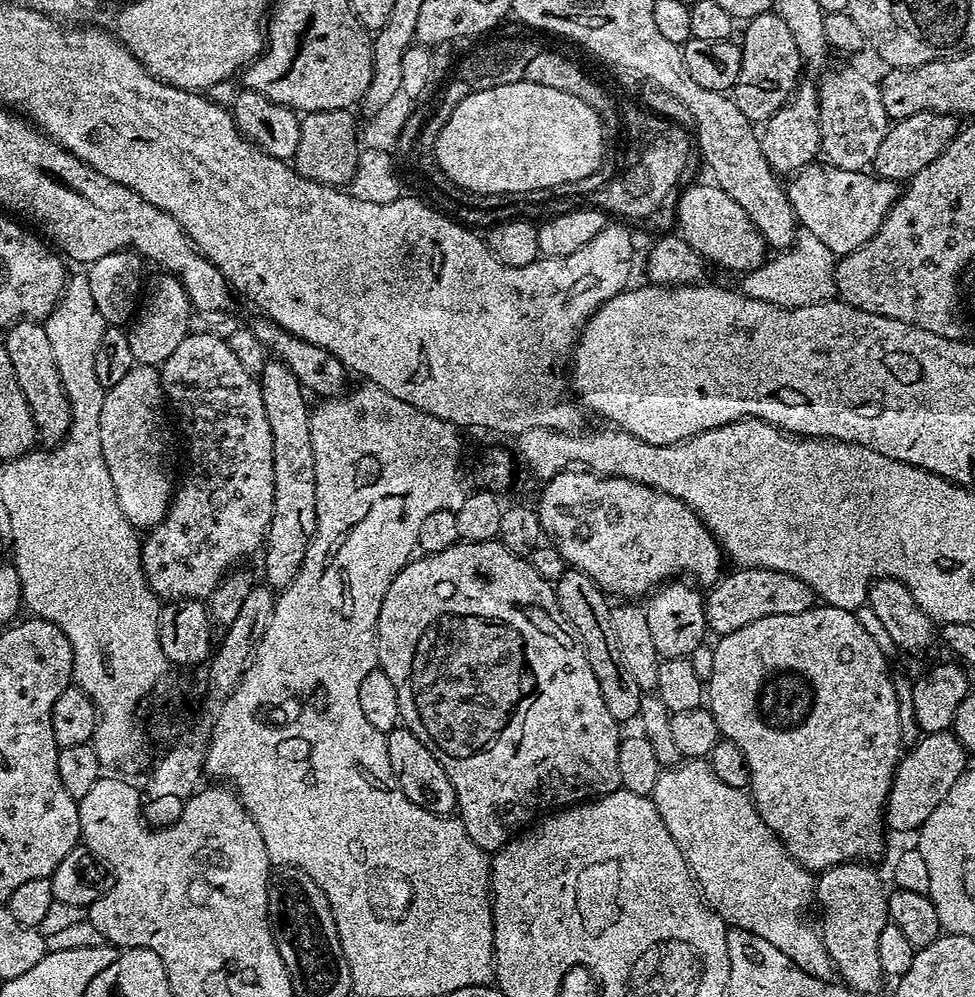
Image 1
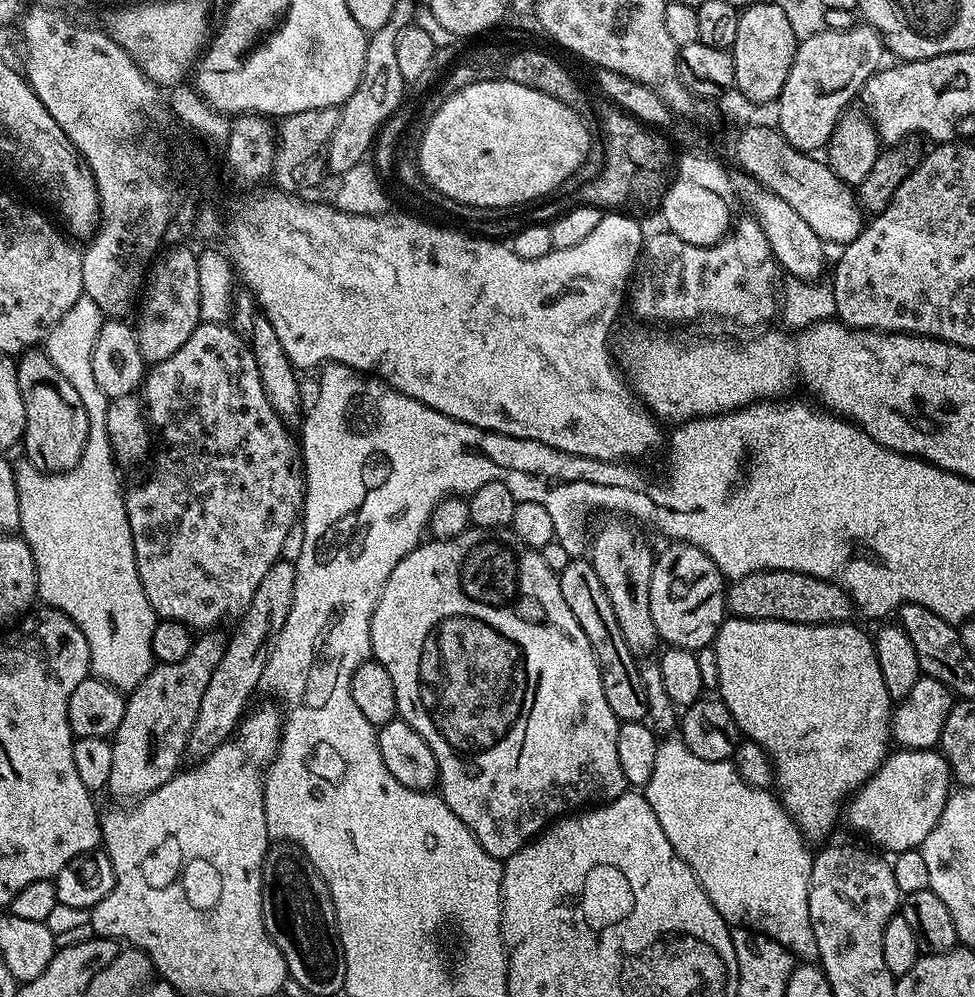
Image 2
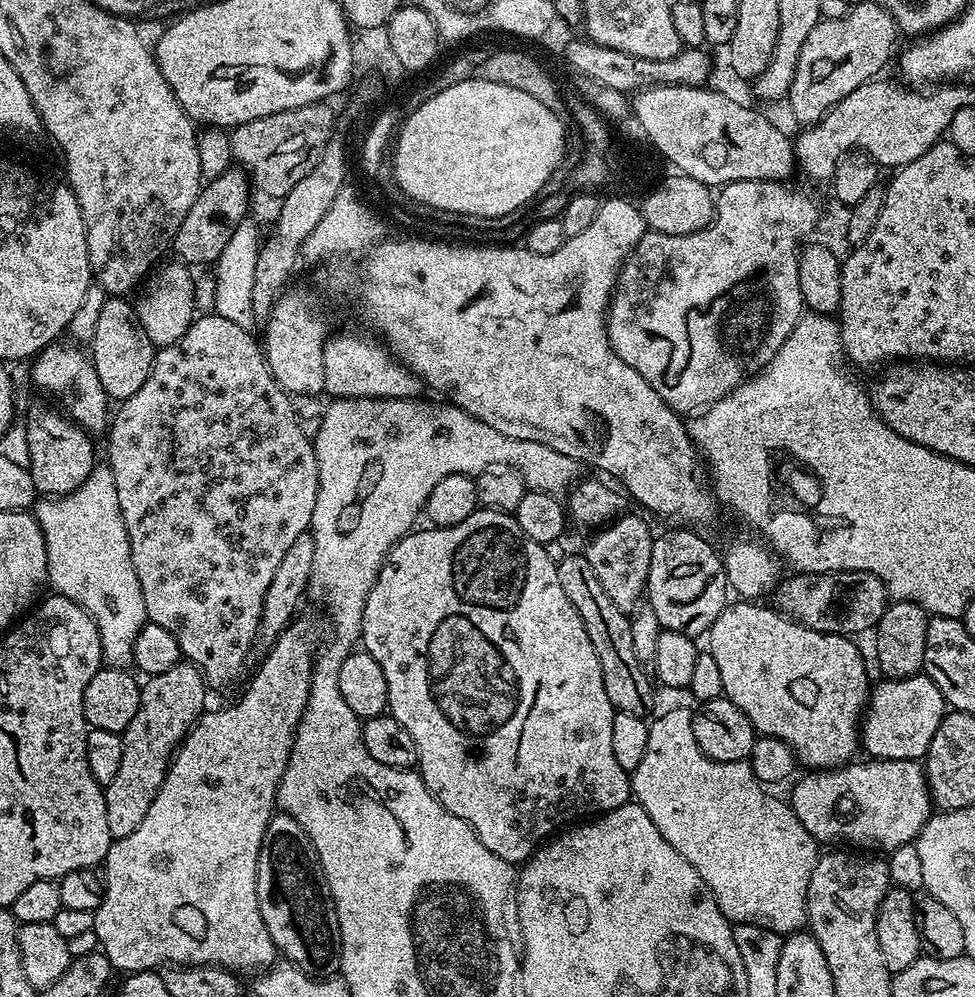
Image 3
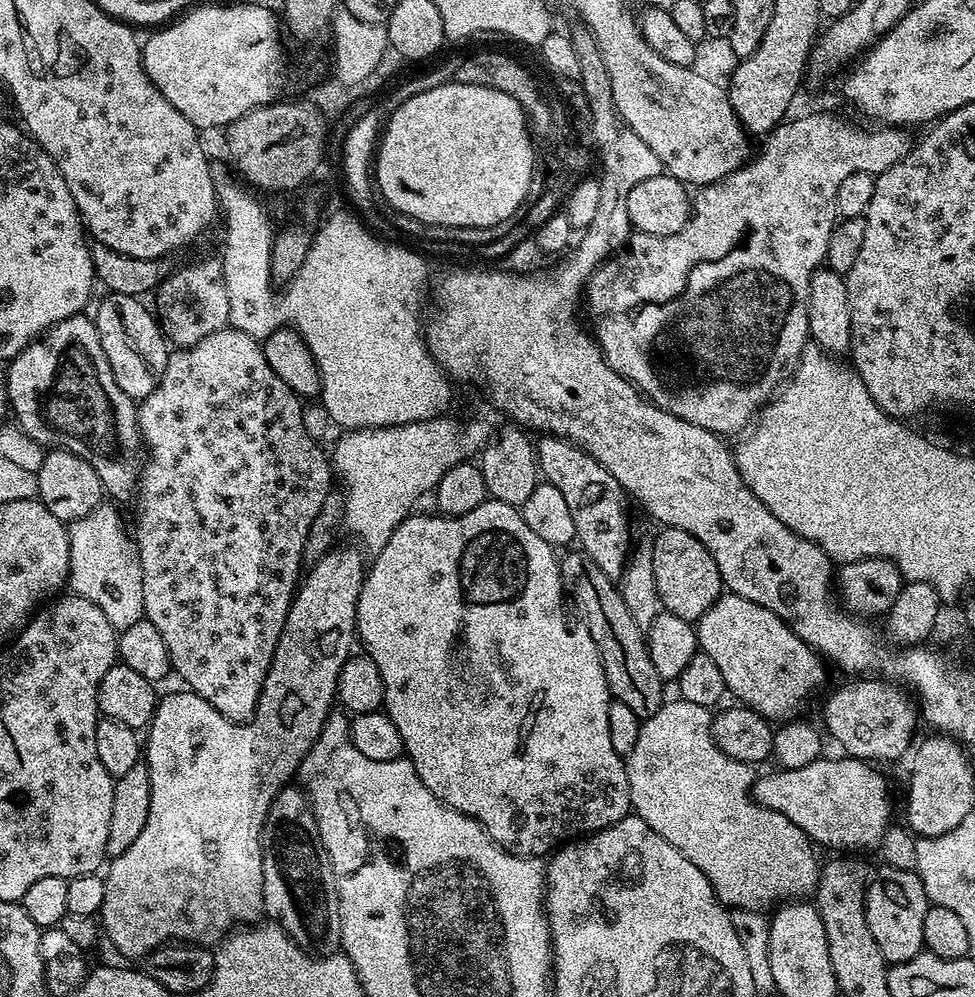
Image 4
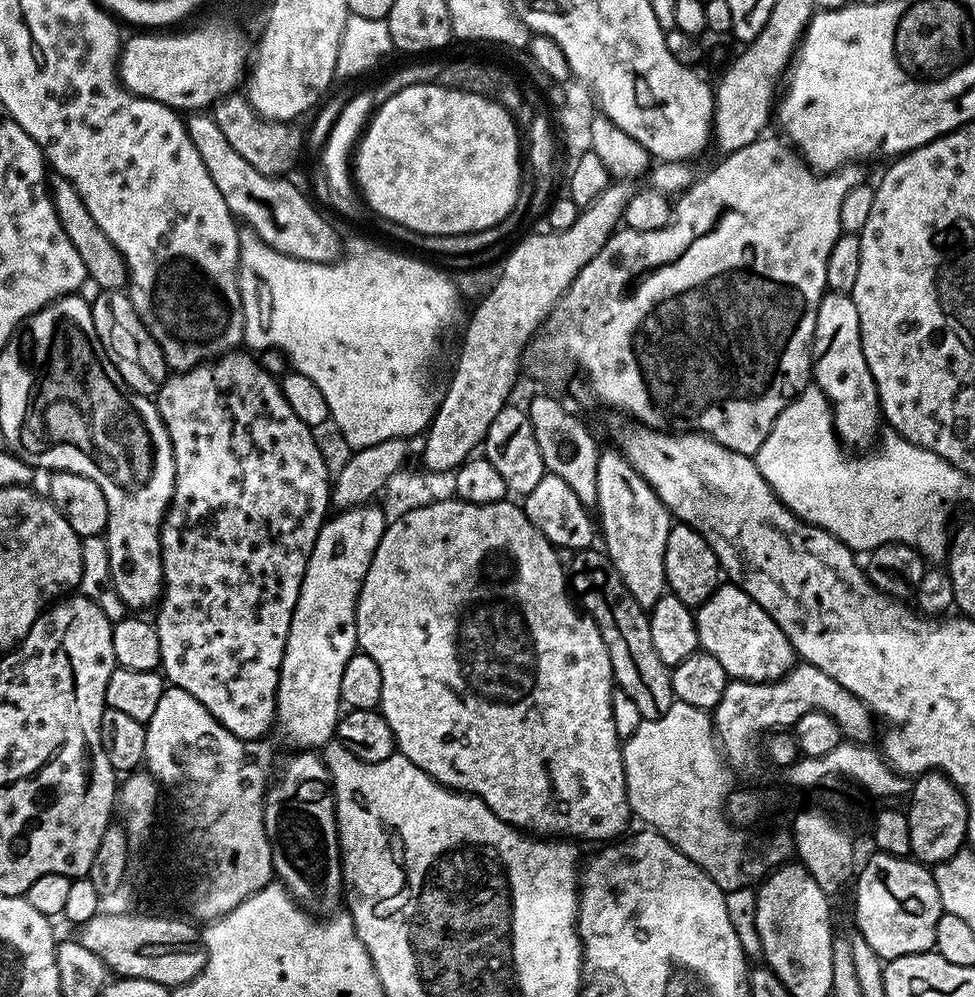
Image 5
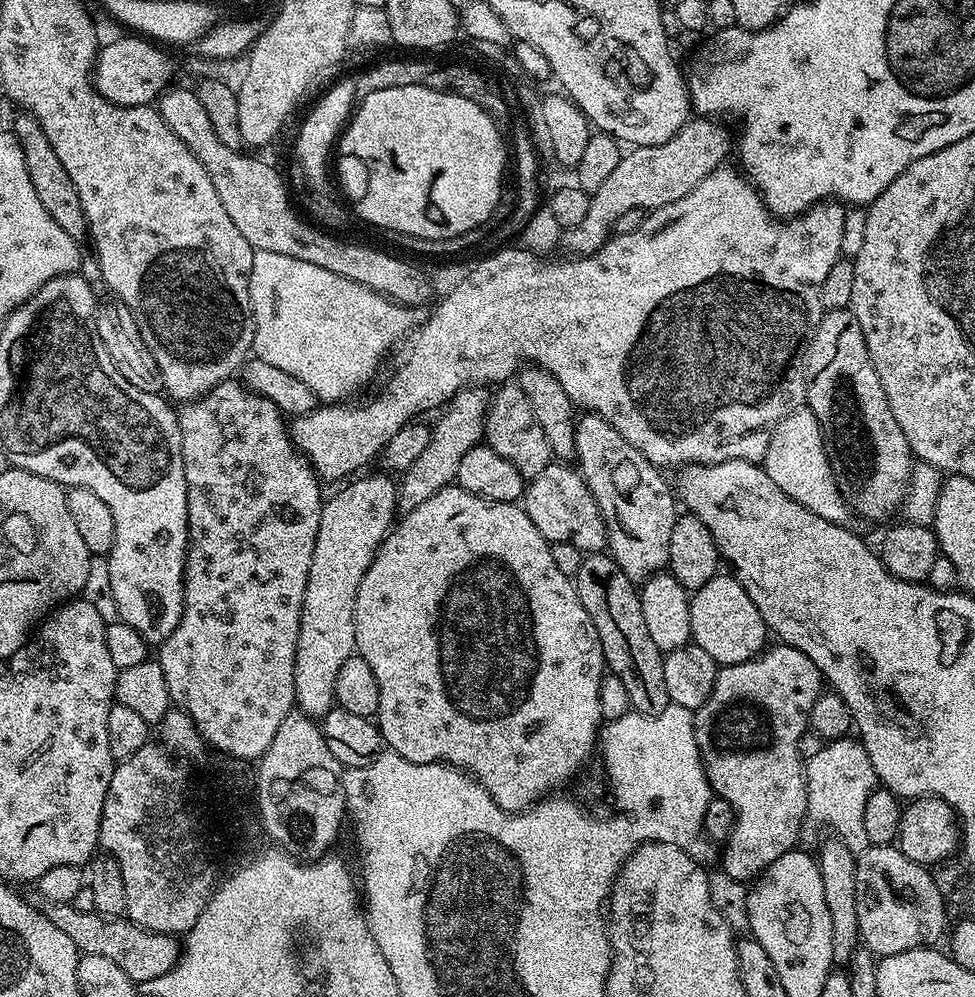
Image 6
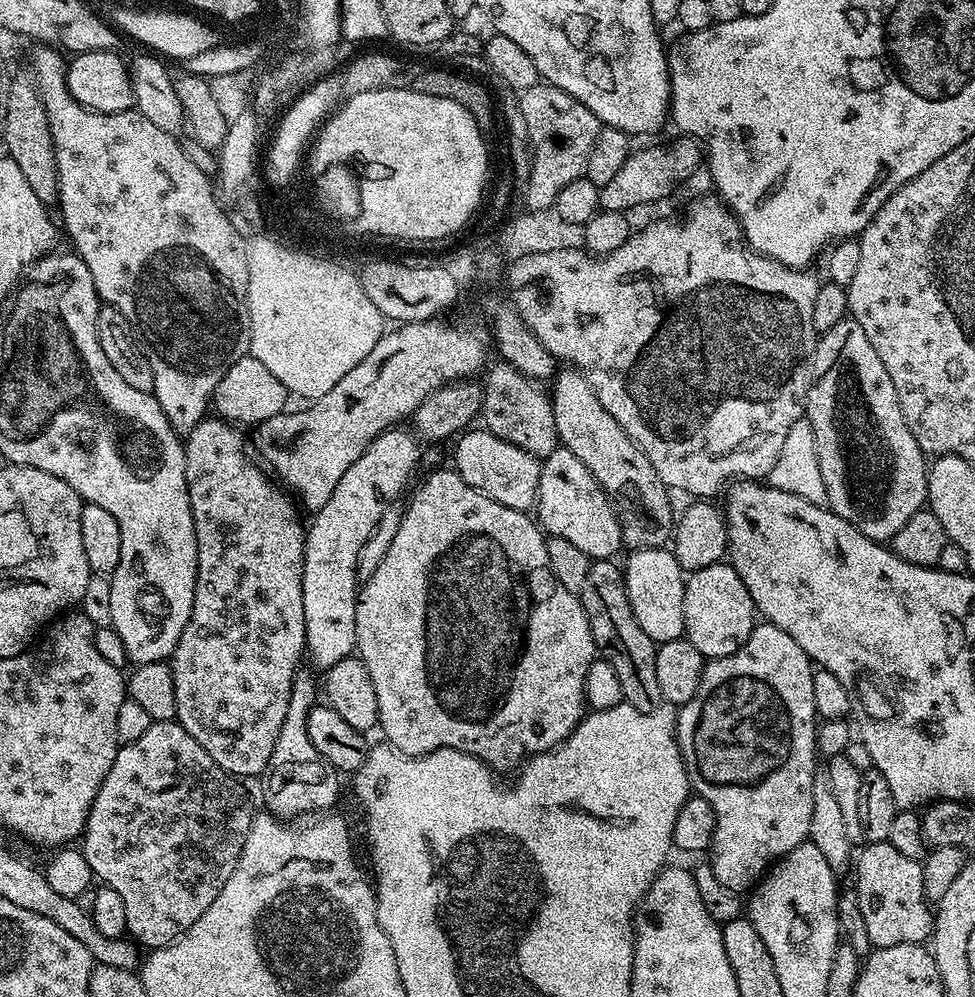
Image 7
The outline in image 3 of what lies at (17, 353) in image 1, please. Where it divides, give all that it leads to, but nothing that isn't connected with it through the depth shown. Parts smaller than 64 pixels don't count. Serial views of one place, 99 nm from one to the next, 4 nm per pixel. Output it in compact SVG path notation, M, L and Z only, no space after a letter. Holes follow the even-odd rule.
M36 408L28 416L28 425L24 428L24 444L28 447L26 467L35 484L35 491L48 496L64 495L72 491L91 474L98 463L96 452L92 449L93 437L85 432L75 420L64 415L61 411L55 412L52 408Z

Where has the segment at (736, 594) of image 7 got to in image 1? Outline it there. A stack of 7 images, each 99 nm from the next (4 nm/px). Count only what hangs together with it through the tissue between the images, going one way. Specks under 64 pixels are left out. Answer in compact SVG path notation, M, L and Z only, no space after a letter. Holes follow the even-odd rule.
M813 606L802 614L774 614L770 618L758 618L758 622L750 622L750 626L742 626L742 630L734 630L734 634L726 634L715 641L714 674L710 674L706 682L706 704L718 722L721 737L732 742L746 758L750 799L762 822L766 822L786 851L807 872L813 874L822 873L839 864L875 861L875 856L884 848L885 808L902 757L896 681L893 674L888 673L888 660L879 642L868 633L867 626L858 617L856 612L847 612L841 608Z

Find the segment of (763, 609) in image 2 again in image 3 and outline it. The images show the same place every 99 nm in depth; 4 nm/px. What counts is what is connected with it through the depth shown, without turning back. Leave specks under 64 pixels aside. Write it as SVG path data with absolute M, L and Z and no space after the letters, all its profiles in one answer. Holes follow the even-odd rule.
M831 572L831 573L797 573L796 576L785 575L775 585L771 603L782 616L789 617L804 627L816 629L822 633L858 636L865 629L871 631L888 605L888 595L884 583L865 572Z

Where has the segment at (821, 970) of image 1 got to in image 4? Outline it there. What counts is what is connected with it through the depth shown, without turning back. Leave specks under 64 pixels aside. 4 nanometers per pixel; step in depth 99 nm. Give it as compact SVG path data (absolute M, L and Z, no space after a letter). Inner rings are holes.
M673 698L673 700L669 699L661 706L658 714L654 714L649 720L641 723L638 742L634 742L634 750L626 758L630 798L632 799L635 815L644 819L658 834L662 834L662 838L666 838L666 842L670 842L670 846L674 846L682 855L690 858L690 862L694 862L694 866L698 866L698 870L702 870L702 874L706 874L706 878L712 884L712 889L715 890L720 903L725 906L764 912L771 909L777 902L787 900L796 902L801 898L811 897L815 893L816 883L820 880L821 865L816 864L817 849L813 842L809 840L807 834L798 826L794 826L794 822L790 822L790 818L786 818L786 814L778 814L778 810L770 810L752 799L753 765L738 762L726 754L722 754L722 750L718 750L718 746L712 737L712 718L713 713L706 706L697 706L695 702Z

